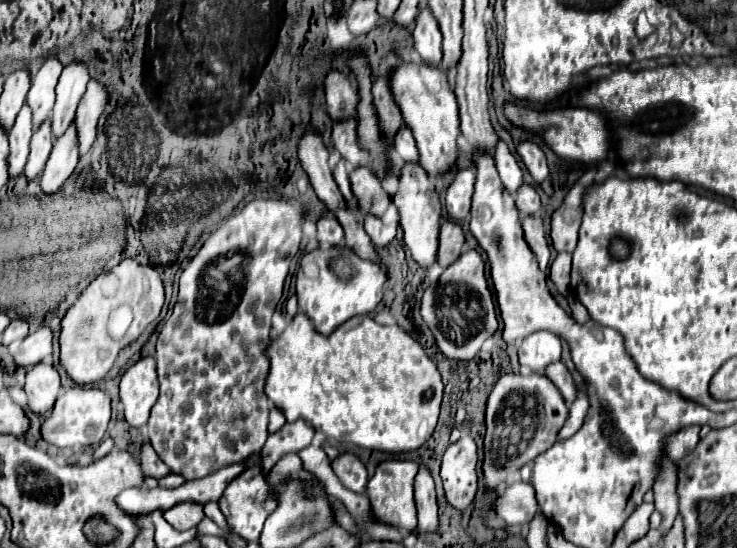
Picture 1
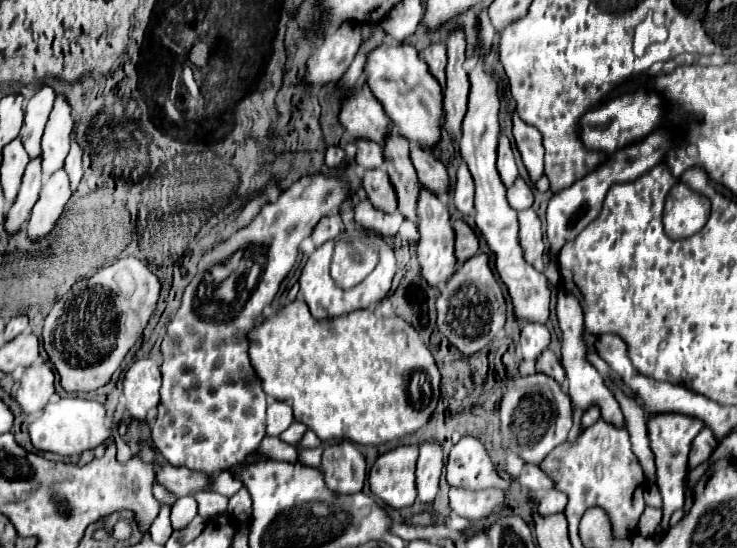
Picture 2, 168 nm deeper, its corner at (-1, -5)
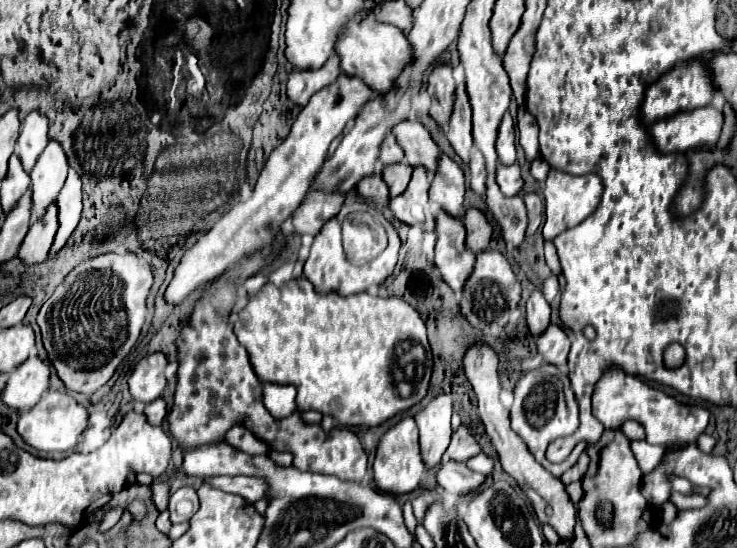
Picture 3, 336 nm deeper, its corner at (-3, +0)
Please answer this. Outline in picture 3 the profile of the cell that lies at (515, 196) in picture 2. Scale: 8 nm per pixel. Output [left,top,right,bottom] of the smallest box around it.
[495,164,523,196]

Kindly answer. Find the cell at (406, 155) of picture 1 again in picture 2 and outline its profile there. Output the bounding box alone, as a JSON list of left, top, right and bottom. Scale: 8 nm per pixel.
[410,141,449,193]

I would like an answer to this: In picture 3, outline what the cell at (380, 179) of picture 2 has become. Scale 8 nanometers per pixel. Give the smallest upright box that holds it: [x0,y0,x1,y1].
[383,162,413,198]

